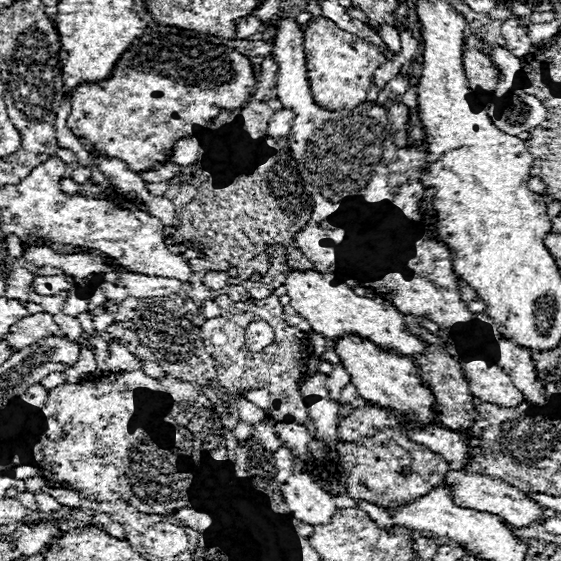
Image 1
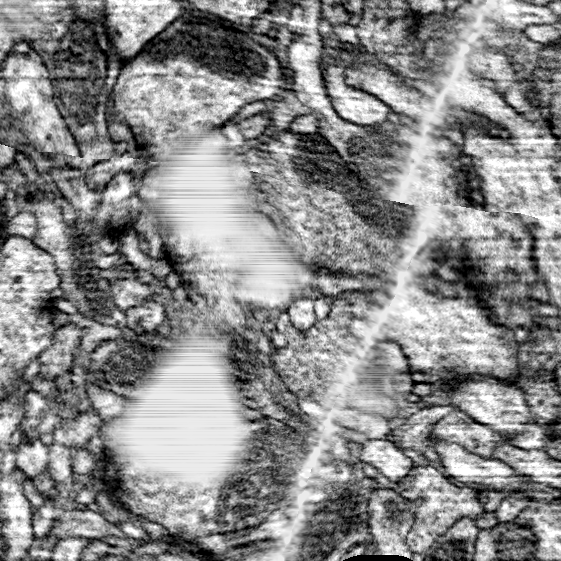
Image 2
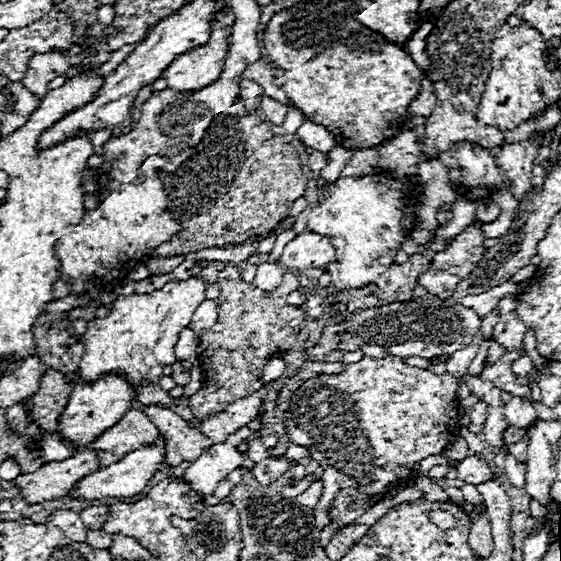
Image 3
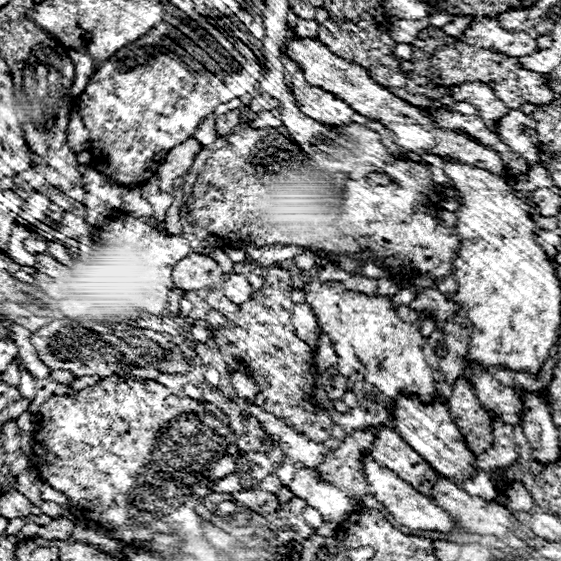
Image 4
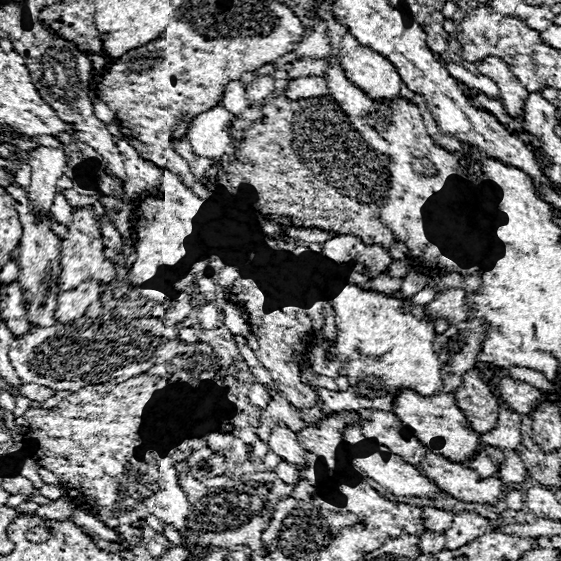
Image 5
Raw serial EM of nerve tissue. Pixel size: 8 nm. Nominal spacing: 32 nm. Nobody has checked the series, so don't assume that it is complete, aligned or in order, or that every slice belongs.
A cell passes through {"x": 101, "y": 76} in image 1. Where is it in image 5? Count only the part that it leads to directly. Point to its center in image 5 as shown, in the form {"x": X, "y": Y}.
{"x": 132, "y": 12}

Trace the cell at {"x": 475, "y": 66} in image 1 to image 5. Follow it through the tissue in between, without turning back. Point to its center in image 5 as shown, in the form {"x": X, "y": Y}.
{"x": 513, "y": 92}

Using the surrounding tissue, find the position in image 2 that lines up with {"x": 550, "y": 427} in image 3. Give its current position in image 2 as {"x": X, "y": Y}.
{"x": 3, "y": 479}

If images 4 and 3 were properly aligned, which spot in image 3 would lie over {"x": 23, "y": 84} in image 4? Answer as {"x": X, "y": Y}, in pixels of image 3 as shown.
{"x": 480, "y": 50}

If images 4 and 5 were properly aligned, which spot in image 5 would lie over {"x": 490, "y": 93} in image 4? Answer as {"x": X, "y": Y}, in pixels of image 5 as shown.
{"x": 509, "y": 69}

